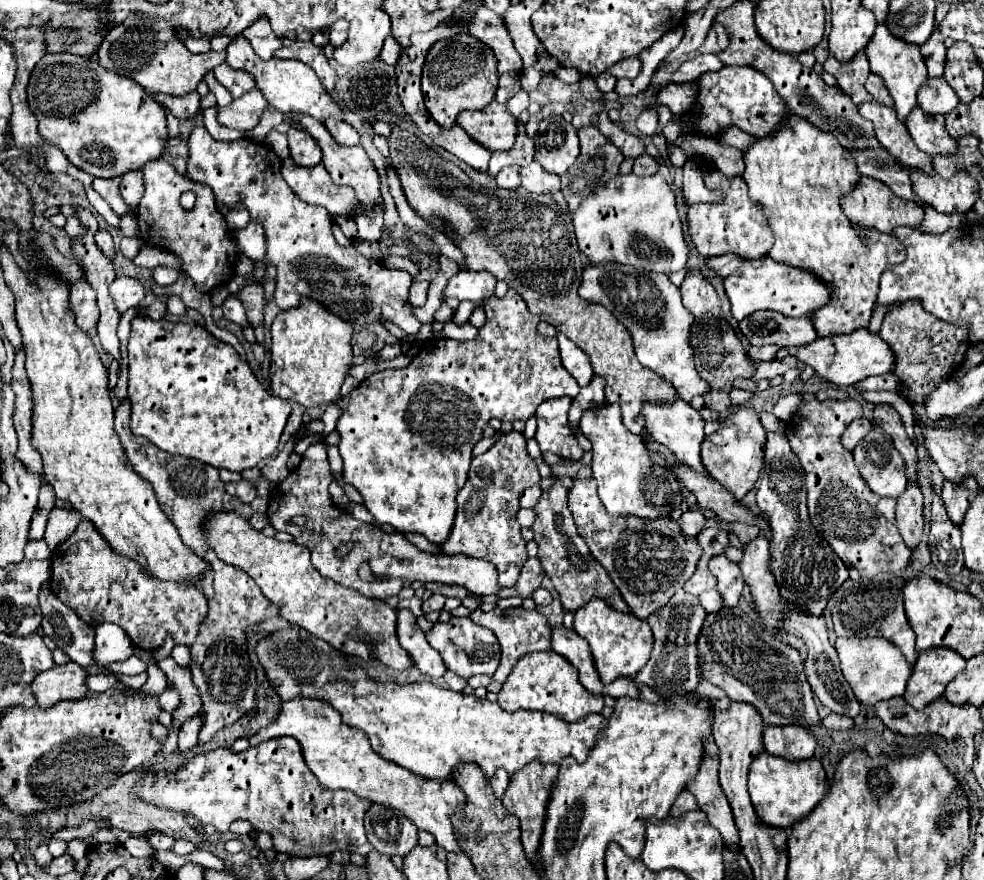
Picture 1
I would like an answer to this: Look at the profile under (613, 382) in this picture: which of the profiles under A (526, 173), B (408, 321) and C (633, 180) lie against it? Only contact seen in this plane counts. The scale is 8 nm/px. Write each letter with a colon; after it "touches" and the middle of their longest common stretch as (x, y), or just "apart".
A: touches (533, 193)
B: touches (415, 316)
C: touches (575, 237)

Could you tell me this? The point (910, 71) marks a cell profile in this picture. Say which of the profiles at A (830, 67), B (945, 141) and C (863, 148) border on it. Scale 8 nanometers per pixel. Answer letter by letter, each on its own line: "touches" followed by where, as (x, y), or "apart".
A: touches (867, 62)
B: touches (910, 113)
C: apart

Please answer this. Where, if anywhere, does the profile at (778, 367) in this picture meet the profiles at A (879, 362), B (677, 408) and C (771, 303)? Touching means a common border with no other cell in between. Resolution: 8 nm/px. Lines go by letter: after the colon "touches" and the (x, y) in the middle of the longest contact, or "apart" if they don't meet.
A: touches (793, 357)
B: apart
C: apart

